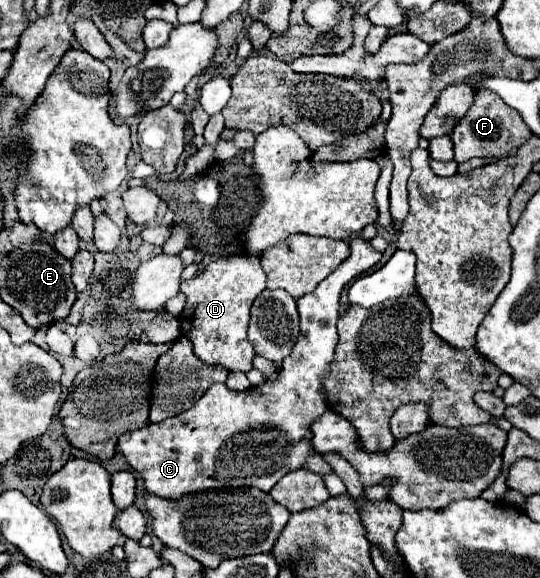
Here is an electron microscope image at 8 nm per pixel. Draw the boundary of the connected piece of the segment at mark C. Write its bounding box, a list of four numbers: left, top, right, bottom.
[119,238,381,500]

